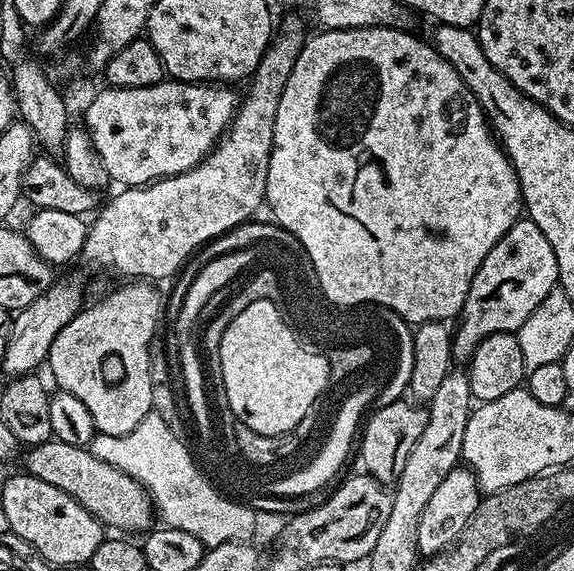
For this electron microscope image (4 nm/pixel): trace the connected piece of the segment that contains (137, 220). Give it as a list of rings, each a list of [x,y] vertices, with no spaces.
[[[287,20],[285,27],[289,32],[286,35],[278,34],[270,42],[248,80],[249,92],[240,100],[229,130],[213,146],[208,157],[199,166],[172,175],[169,179],[159,179],[144,187],[125,187],[118,190],[121,192],[92,216],[93,223],[91,219],[88,224],[89,232],[80,253],[82,260],[86,259],[97,271],[117,270],[121,275],[129,275],[125,277],[136,277],[141,281],[169,278],[172,280],[198,249],[210,243],[212,239],[226,235],[232,227],[250,222],[256,216],[253,214],[265,203],[267,169],[271,165],[271,149],[275,141],[275,113],[279,113],[279,97],[283,97],[287,77],[291,69],[295,69],[295,61],[303,42],[303,35],[293,31],[297,27],[295,20]]]

